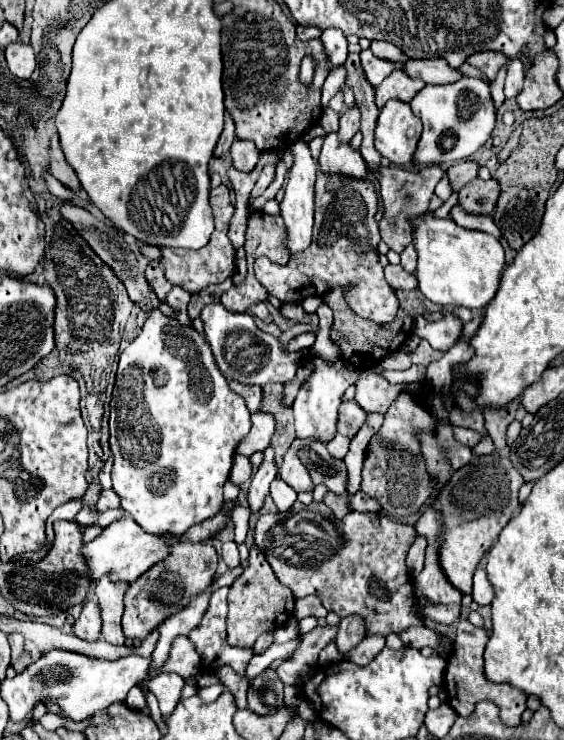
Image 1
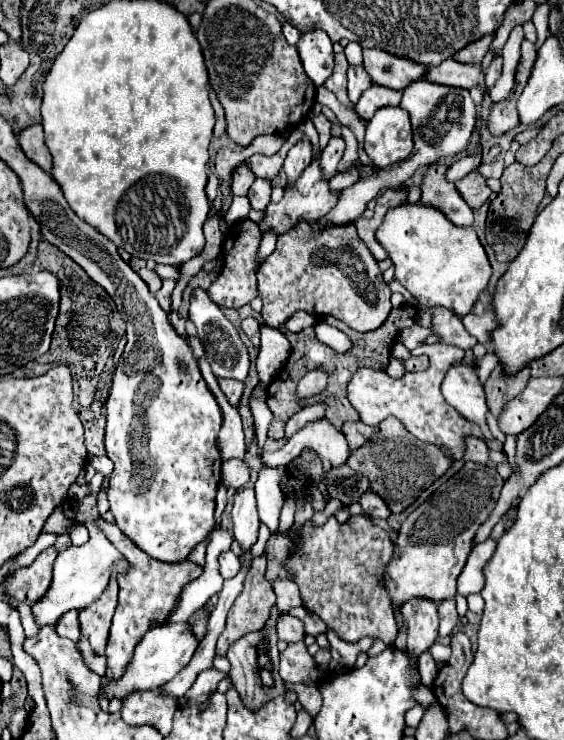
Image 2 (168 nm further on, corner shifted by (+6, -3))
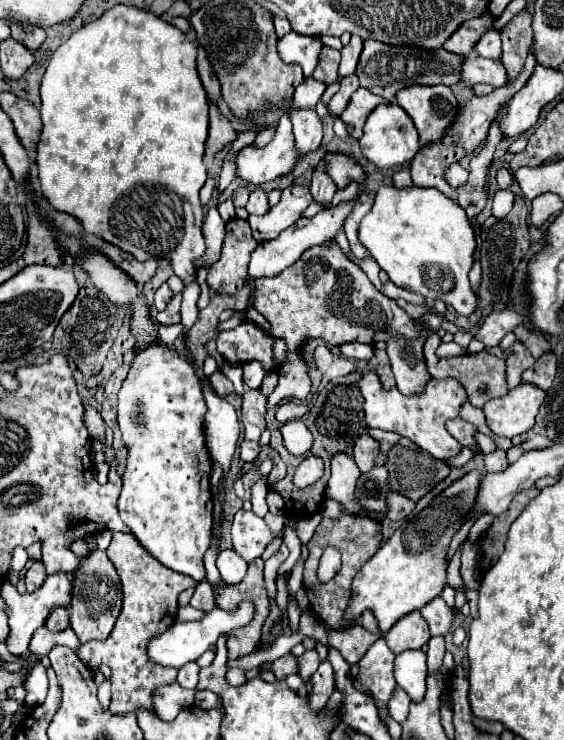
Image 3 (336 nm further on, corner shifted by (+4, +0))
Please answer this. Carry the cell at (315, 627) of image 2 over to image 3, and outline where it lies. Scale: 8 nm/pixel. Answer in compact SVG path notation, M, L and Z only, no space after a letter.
M354 625L352 629L344 629L344 631L334 631L328 629L328 641L334 649L338 649L342 653L342 657L352 665L358 663L362 659L362 655L366 653L366 649L376 641L378 637L368 633L364 627Z

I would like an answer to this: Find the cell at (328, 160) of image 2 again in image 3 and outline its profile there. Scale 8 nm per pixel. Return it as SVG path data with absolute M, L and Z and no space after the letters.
M320 159L320 163L316 165L314 169L314 175L312 175L312 185L310 185L310 193L314 197L314 201L320 201L320 203L330 203L334 193L336 193L336 185L334 181L330 181L330 175L326 175L326 161Z

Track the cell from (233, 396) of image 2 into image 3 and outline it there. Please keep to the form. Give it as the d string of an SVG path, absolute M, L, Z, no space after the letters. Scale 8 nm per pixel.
M216 371L216 373L210 375L210 383L212 383L214 391L216 391L220 397L228 397L230 393L234 393L234 385L232 385L232 381L228 381L220 371Z

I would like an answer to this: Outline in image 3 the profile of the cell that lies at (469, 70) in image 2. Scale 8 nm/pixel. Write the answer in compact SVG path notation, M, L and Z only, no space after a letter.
M470 55L462 63L460 81L468 87L474 87L478 83L490 83L494 87L506 85L506 69L502 63L496 63L492 59L484 59L480 55Z

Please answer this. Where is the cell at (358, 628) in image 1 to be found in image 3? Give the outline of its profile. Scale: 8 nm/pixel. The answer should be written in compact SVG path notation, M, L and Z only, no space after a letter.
M310 649L310 651L306 651L304 655L300 655L300 657L298 657L298 665L300 665L300 677L302 677L304 681L308 681L310 675L312 675L312 673L318 669L318 665L320 665L318 651L316 651L316 649Z

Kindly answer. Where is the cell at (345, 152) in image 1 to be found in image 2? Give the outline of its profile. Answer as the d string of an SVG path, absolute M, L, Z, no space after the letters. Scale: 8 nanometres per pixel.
M314 160L294 184L288 184L284 190L284 198L278 204L268 204L268 208L264 210L264 220L258 224L260 232L266 234L268 230L274 232L276 236L282 236L284 232L288 232L290 228L294 228L300 220L308 220L314 222L320 216L324 216L324 212L328 212L328 208L332 208L332 204L336 204L336 196L340 194L332 194L328 188L328 180L320 180L320 168L318 168L318 160Z

